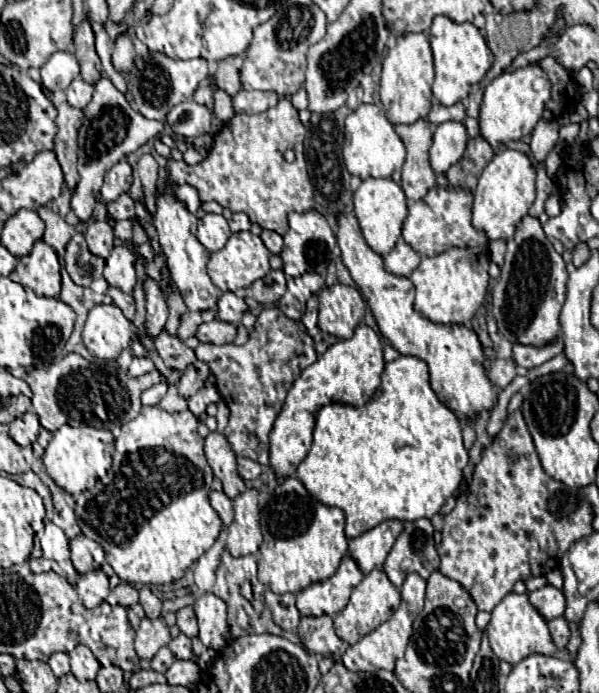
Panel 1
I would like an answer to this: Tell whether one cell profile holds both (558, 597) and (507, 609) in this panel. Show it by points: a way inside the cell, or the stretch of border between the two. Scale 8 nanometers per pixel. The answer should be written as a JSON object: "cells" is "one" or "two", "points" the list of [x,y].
{"cells":"two","points":[[528,592],[528,598],[529,601],[531,601],[532,606],[535,606],[535,609],[539,611],[539,613],[548,622]]}

